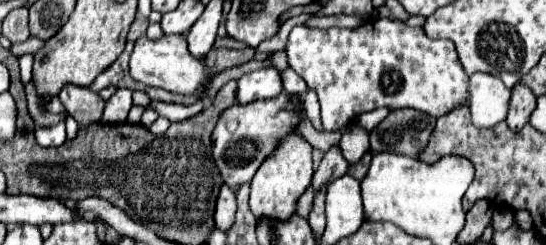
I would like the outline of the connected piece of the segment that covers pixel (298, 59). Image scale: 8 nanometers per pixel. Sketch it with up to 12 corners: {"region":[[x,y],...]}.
{"region":[[378,17],[296,25],[326,131],[376,107],[468,103],[454,43]]}

